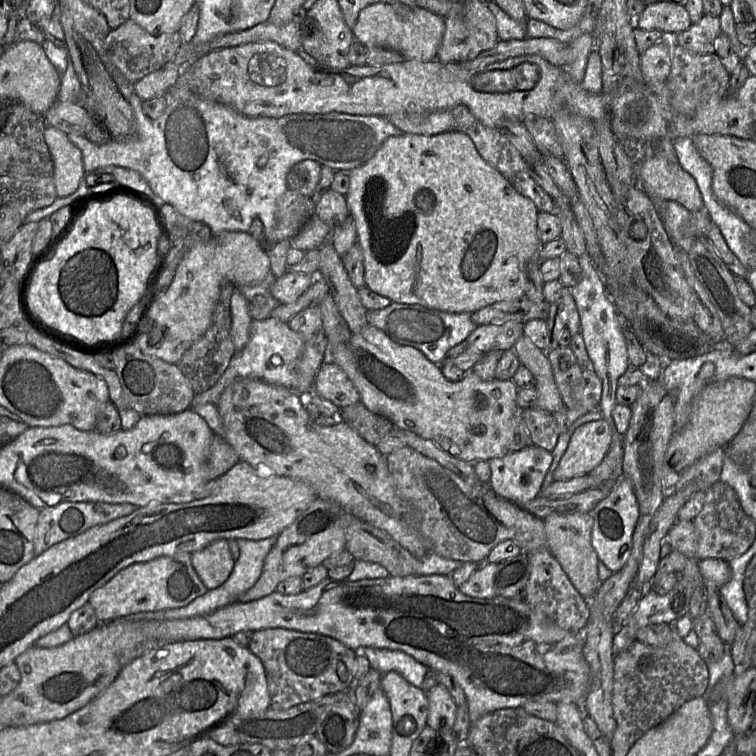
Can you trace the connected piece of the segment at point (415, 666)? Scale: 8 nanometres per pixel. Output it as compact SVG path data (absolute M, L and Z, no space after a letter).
M364 647L357 651L365 656L372 669L382 675L395 671L408 682L422 689L424 677L429 670L424 664L401 651Z

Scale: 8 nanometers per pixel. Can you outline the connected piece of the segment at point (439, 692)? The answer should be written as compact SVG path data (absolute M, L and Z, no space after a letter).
M437 683L427 692L427 695L429 710L426 725L437 732L443 729L453 728L458 706L449 691Z

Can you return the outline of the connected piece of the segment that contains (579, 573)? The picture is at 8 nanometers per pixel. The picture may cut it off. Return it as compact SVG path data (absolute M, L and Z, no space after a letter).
M552 513L543 519L547 547L559 561L569 580L585 598L594 596L601 581L598 578L598 556L591 543L593 520L590 513Z

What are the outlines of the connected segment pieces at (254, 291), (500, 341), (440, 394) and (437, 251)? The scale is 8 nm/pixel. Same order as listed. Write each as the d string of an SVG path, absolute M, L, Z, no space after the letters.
M269 274L265 279L262 285L240 287L241 292L248 301L249 313L253 321L271 317L272 311L279 305L279 302L271 294L271 287L276 277Z
M507 321L503 324L485 324L477 326L466 339L467 348L482 353L491 350L506 351L514 347L523 335L524 324L519 321Z
M367 325L349 341L328 345L328 359L340 366L352 381L360 395L360 401L374 414L389 419L395 428L411 431L420 437L431 440L443 450L461 460L475 463L489 461L510 453L515 435L518 387L511 380L484 381L472 371L458 382L444 377L439 364L429 361L418 349L399 345L380 329Z
M450 131L436 135L402 133L388 137L371 159L347 172L349 190L346 202L349 217L355 223L357 244L362 250L364 280L374 293L401 304L419 304L446 313L473 313L486 306L502 301L514 301L525 295L527 263L539 255L542 244L537 231L538 209L534 202L521 195L512 184L478 153L473 141L462 132Z

